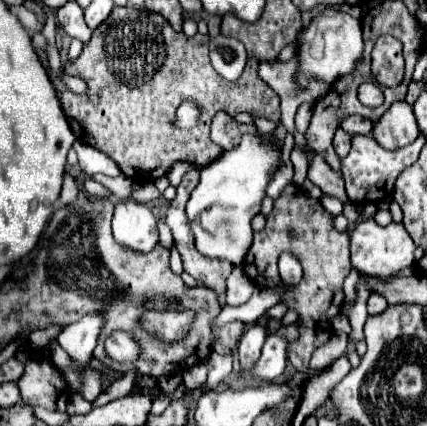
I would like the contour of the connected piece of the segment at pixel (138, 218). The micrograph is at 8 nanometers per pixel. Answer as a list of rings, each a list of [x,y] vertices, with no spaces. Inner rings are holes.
[[[132,198],[116,202],[112,232],[120,246],[126,246],[134,252],[150,252],[158,242],[156,216],[146,204]]]

